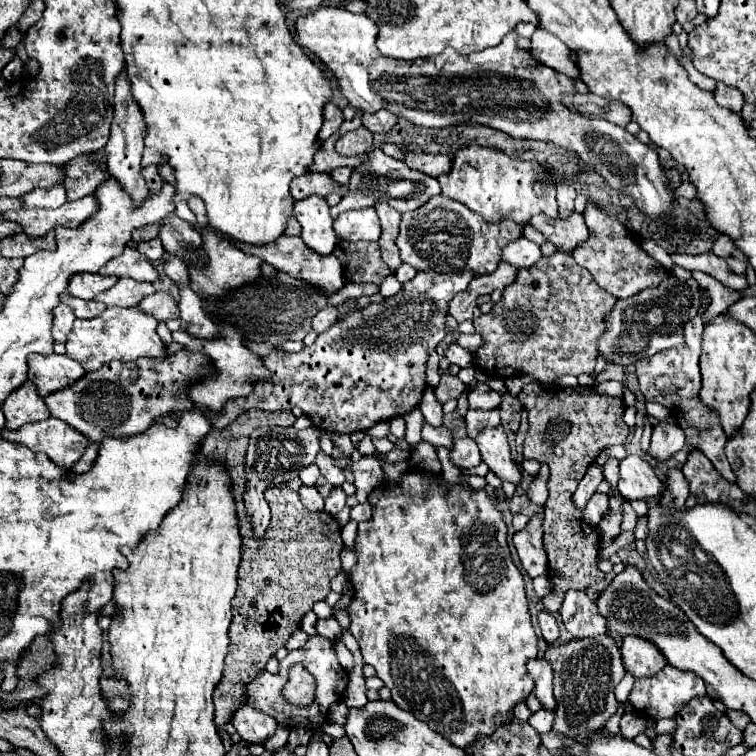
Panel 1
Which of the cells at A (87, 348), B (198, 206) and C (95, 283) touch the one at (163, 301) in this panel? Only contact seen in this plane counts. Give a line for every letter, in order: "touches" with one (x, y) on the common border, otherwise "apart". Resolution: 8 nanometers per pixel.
A: touches (148, 313)
B: apart
C: apart

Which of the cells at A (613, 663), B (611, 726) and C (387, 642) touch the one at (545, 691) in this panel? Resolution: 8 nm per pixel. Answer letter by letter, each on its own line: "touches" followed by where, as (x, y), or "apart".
A: touches (552, 681)
B: apart
C: touches (529, 672)

